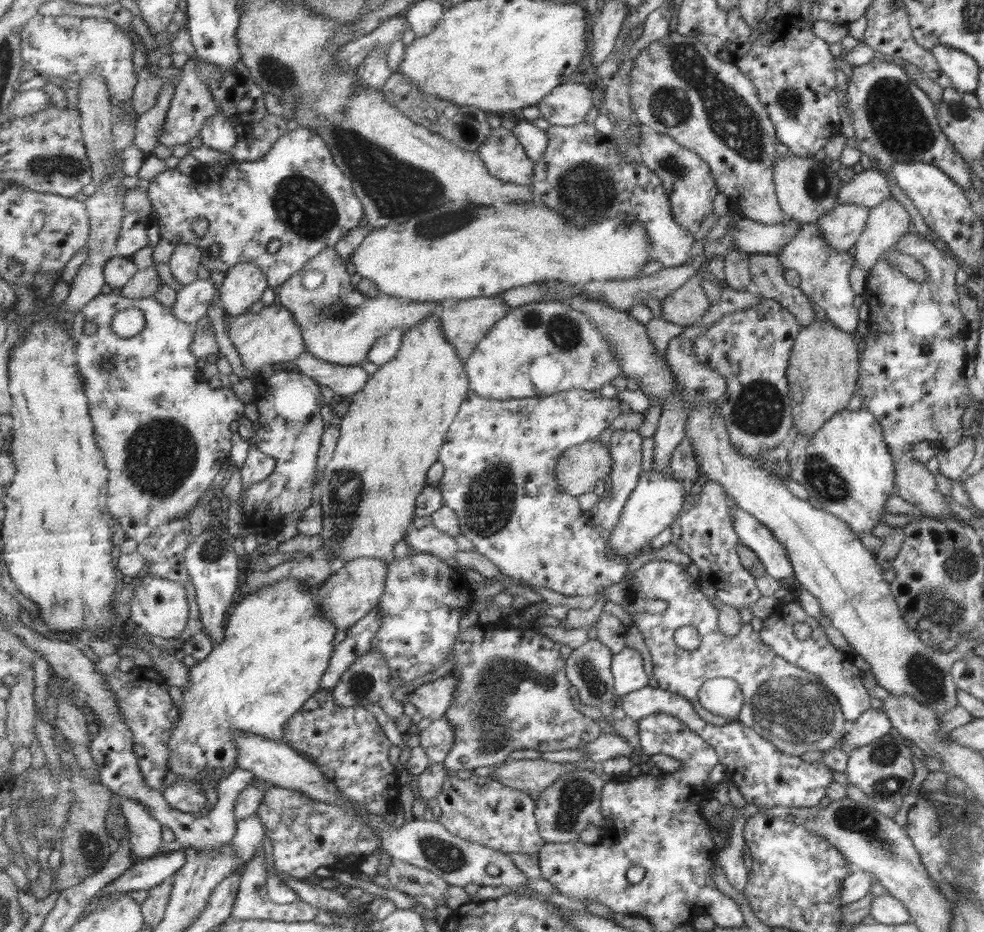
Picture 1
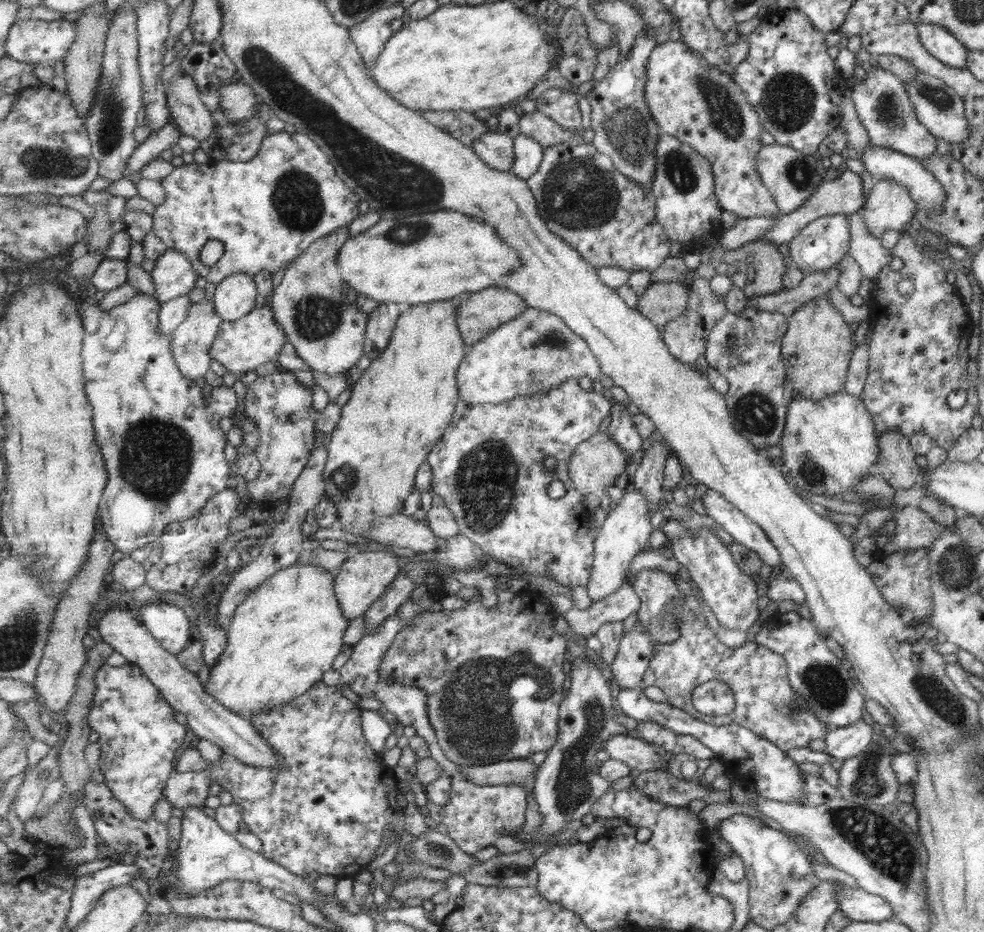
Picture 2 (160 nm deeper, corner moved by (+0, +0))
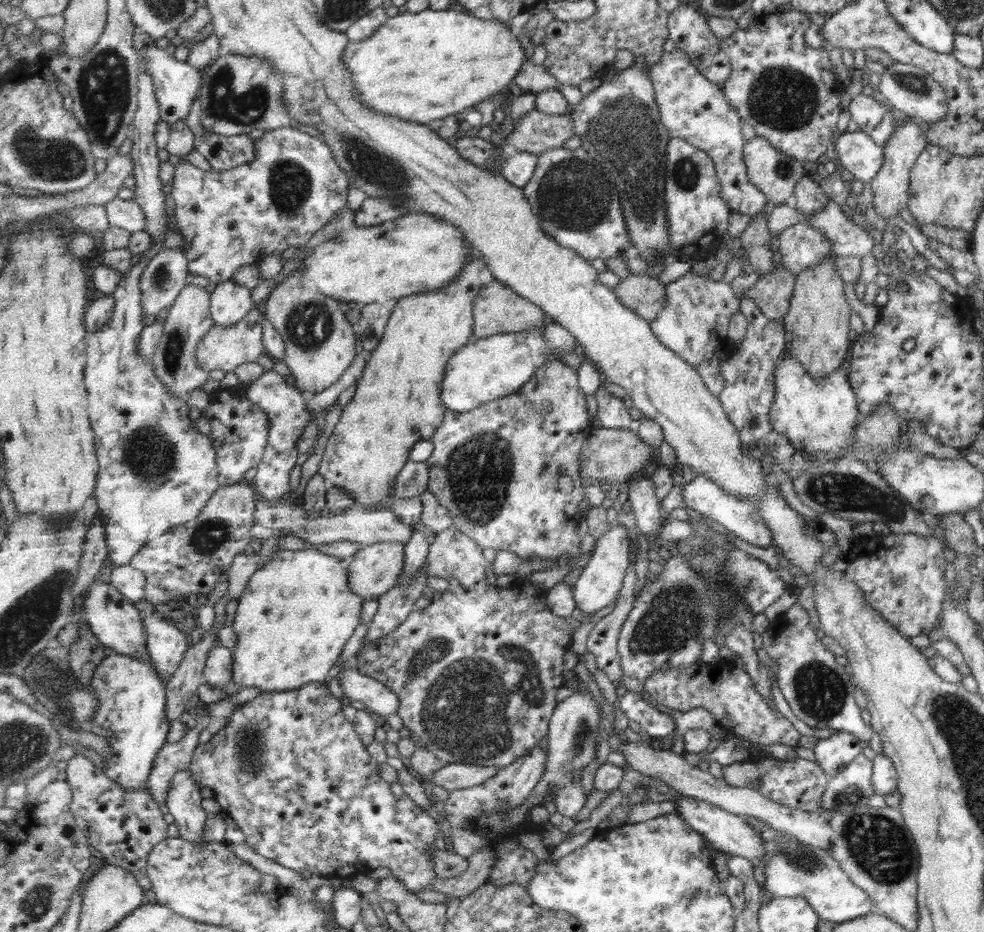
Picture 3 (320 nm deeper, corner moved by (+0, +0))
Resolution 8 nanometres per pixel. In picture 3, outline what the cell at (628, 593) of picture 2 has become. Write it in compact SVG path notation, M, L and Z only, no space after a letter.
M453 526L443 532L436 533L434 541L430 544L428 556L429 577L438 577L448 581L448 588L442 592L439 599L431 601L424 609L417 609L411 612L410 617L399 625L393 633L386 634L377 641L371 641L366 647L360 647L354 657L354 665L367 676L379 680L395 694L399 695L400 707L398 716L402 719L403 727L411 734L416 734L424 746L435 753L437 758L448 763L471 764L477 766L497 766L506 767L513 764L518 758L525 757L533 747L536 747L545 735L550 731L550 720L555 707L558 705L555 696L559 688L565 686L565 654L569 650L571 635L580 625L589 622L595 612L583 612L579 622L573 621L570 616L564 618L554 613L548 605L546 595L547 590L538 589L523 581L523 578L511 578L505 582L489 584L485 572L489 562L483 556L483 548L462 530Z

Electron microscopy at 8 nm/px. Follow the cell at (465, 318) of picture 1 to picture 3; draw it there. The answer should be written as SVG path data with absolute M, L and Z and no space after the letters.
M494 279L482 287L474 305L474 338L493 337L497 334L521 333L546 327L548 318L542 308L511 290L510 286Z

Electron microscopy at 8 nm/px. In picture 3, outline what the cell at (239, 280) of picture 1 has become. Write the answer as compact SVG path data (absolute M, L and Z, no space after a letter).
M232 279L218 283L211 294L211 314L216 325L234 326L242 322L256 305L251 288Z

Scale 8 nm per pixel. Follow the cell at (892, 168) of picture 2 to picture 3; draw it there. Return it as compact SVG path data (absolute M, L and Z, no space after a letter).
M844 131L835 138L839 164L861 183L868 183L882 163L882 147L864 132Z

